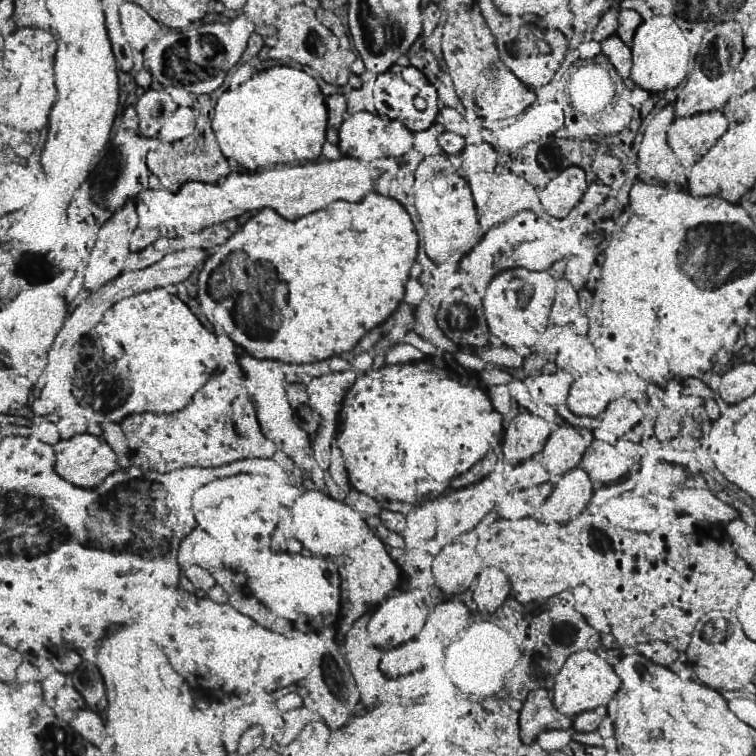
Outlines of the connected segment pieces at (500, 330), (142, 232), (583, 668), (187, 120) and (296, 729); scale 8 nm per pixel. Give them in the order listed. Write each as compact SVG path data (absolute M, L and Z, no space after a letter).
M510 268L510 270L498 272L490 280L490 284L484 292L484 314L486 314L492 336L500 338L506 346L512 346L512 348L534 346L538 342L540 334L550 324L550 310L552 310L552 304L554 304L554 294L556 294L554 278L548 272L532 272L532 270L526 270L526 268Z
M136 228L132 234L132 242L130 242L130 250L132 252L140 252L146 246L150 246L152 242L156 242L160 238L158 230L146 230L146 228Z
M580 650L564 662L560 674L556 676L554 704L564 714L576 716L584 710L596 710L602 704L610 704L610 700L618 692L618 686L622 686L622 682L606 658L602 658L596 650Z
M180 106L164 124L164 128L160 130L158 138L164 140L164 142L176 142L176 140L182 140L184 136L192 134L194 132L194 120L196 120L196 114L192 108L188 106Z
M296 708L296 710L290 710L290 712L284 712L282 714L282 720L284 720L284 734L282 734L282 740L278 742L280 746L288 746L290 742L294 742L298 738L298 734L310 724L316 720L316 714L310 712L308 708Z

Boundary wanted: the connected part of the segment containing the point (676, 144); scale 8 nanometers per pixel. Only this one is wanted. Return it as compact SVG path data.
M712 110L706 114L694 116L678 116L670 130L668 142L676 152L682 166L694 166L710 146L728 130L728 120L720 110Z

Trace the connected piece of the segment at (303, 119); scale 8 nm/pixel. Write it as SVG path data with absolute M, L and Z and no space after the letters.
M272 66L254 72L236 88L228 87L214 108L212 130L222 154L252 172L270 164L316 160L326 138L324 94L308 72Z

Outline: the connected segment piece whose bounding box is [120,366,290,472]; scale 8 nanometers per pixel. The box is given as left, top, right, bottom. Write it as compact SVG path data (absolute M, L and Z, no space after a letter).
M238 366L214 374L192 398L192 402L174 414L130 414L120 422L132 456L146 460L148 468L158 472L180 470L186 466L220 466L240 458L272 458L290 462L280 448L262 434L258 412L244 386L244 372Z

